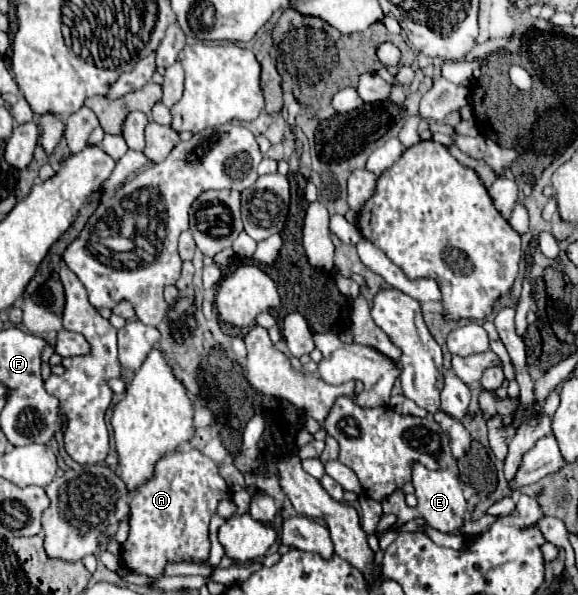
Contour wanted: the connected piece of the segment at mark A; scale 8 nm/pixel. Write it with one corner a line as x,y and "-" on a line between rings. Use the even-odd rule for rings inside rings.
199,449
187,453
173,451
157,461
151,479
147,479
131,497
129,537
123,543
123,565
141,575
161,577
167,561
207,563
209,557
209,521
217,511
217,503
227,493
215,461

